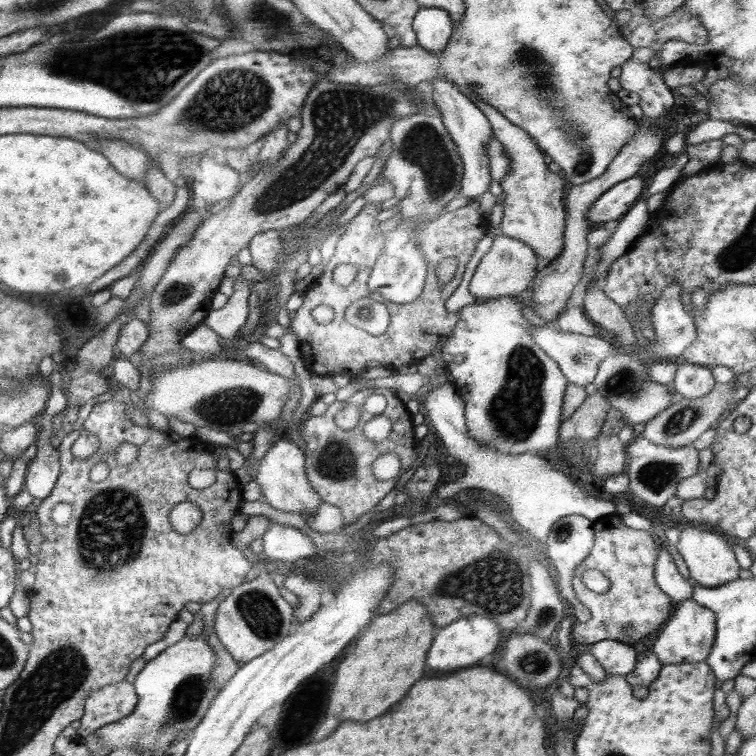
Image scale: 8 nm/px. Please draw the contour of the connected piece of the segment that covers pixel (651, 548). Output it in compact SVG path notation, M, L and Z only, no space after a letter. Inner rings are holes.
M618 513L595 520L593 531L593 547L577 566L572 580L578 602L590 610L592 617L587 622L576 621L572 625L573 642L580 647L606 639L616 639L632 646L640 638L660 630L669 619L674 606L671 598L655 582L655 562L659 553L657 542L645 530L628 528ZM593 568L602 572L610 581L607 592L596 593L583 584L582 573Z

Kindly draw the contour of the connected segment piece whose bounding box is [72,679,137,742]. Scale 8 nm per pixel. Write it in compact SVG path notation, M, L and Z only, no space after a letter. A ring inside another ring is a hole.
M126 679L95 690L86 699L80 727L72 739L80 742L101 726L127 717L136 705L137 694L134 685Z

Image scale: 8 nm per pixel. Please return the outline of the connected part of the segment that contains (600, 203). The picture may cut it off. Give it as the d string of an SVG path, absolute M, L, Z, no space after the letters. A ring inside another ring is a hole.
M637 175L611 186L592 203L587 212L589 218L587 221L590 221L592 226L596 226L620 219L630 210L630 206L634 204L634 200L640 196L642 190L644 190L644 182Z

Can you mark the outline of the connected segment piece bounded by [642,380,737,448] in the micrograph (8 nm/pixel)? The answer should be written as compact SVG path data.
M735 380L725 384L715 383L715 387L704 396L683 398L677 401L646 422L642 437L652 444L668 448L692 445L705 431L714 429L714 424L718 424L718 420L724 417L732 402L736 387Z

